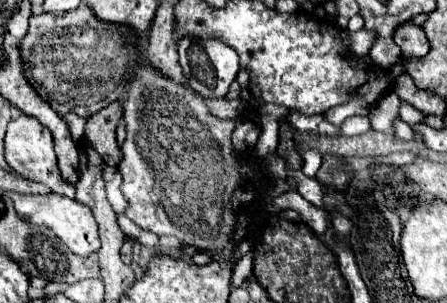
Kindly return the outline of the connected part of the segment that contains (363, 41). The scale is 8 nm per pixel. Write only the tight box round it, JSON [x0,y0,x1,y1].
[344,29,376,57]

